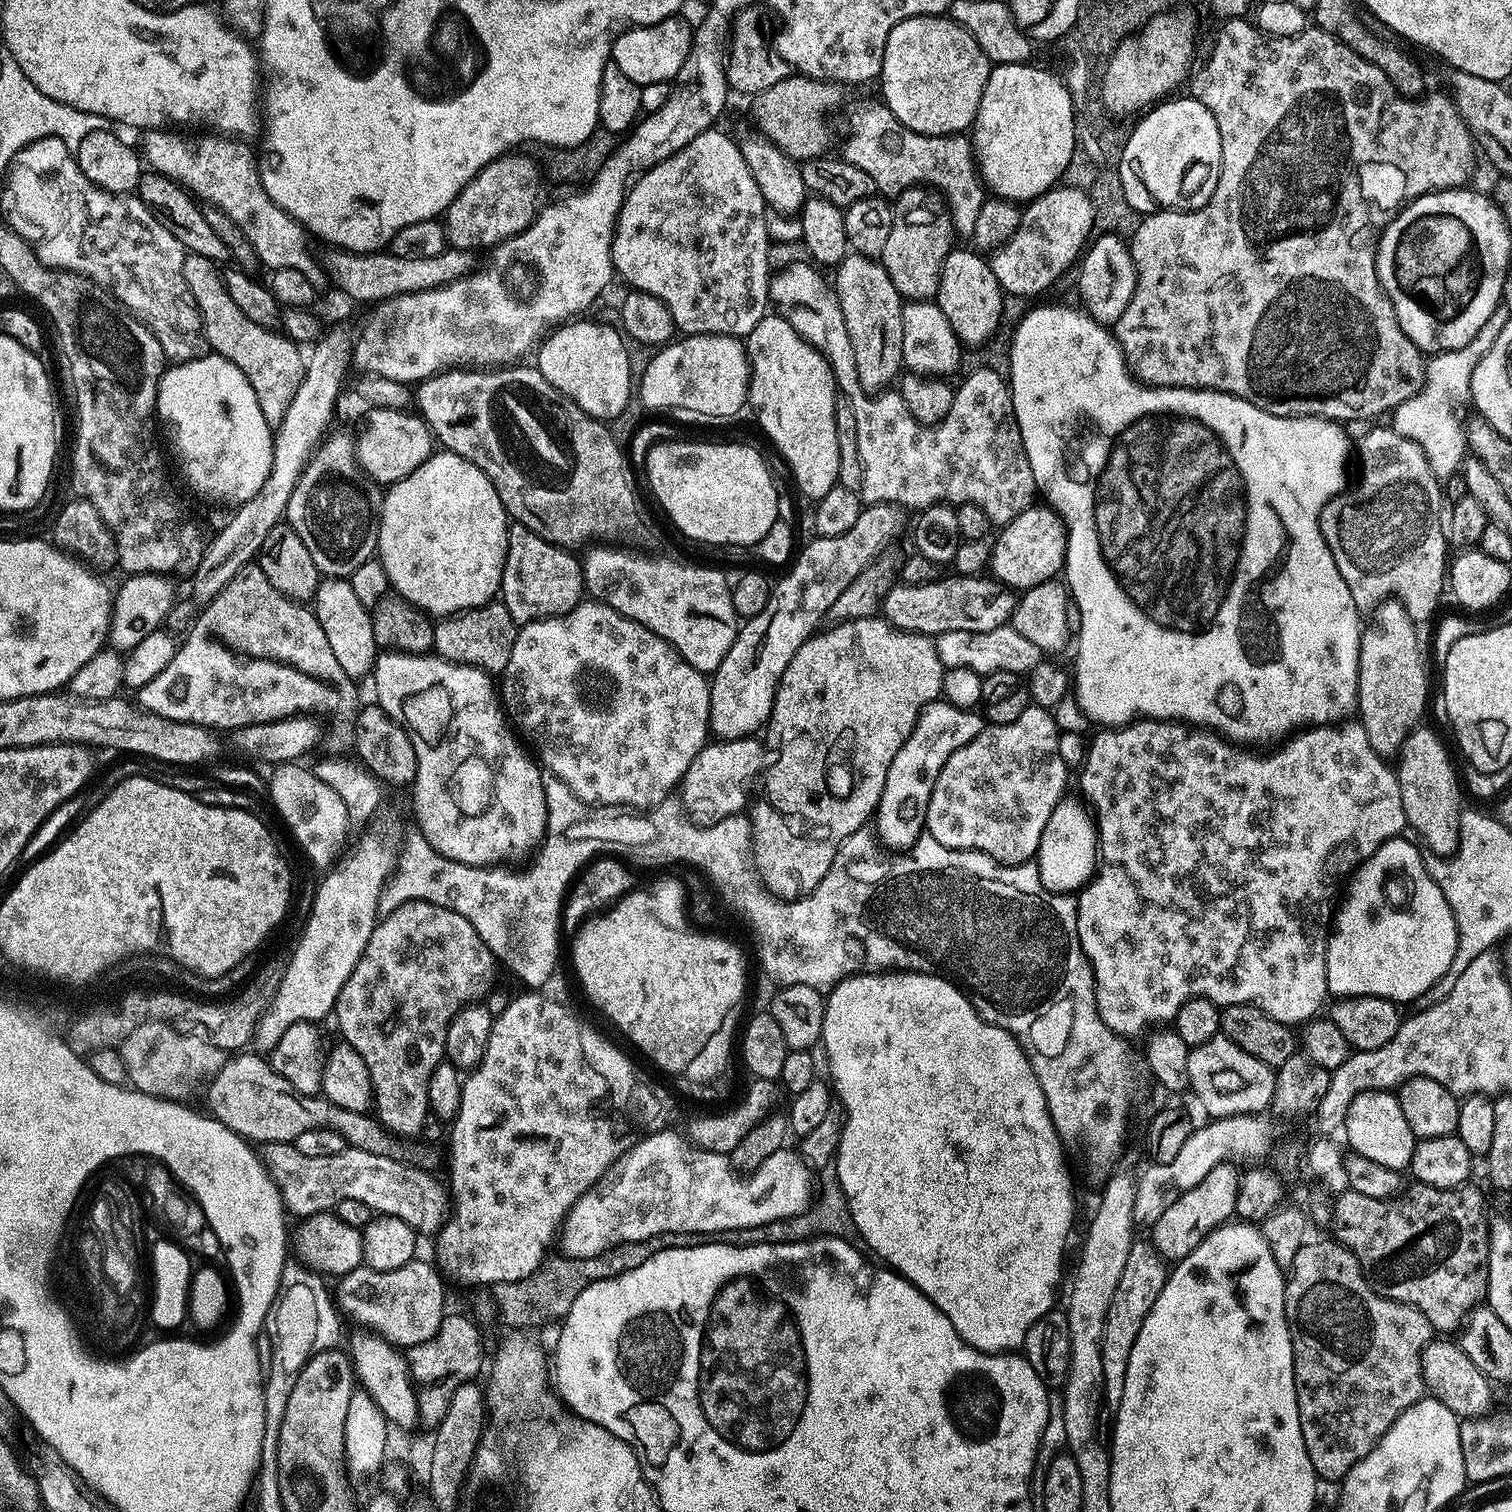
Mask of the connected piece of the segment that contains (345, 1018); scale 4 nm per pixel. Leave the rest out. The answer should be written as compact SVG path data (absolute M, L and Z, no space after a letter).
M415 900L395 908L394 911L387 913L377 923L376 928L370 934L370 942L366 942L366 950L362 950L362 954L350 974L350 978L346 978L346 986L342 986L342 990L338 994L334 1009L334 1021L336 1020L341 1034L344 1035L341 1036L343 1043L354 1046L354 1050L358 1050L358 1054L362 1054L362 1062L366 1062L366 1070L372 1083L374 1116L389 1133L395 1134L397 1137L412 1136L416 1131L420 1132L423 1129L424 1120L430 1113L428 1109L430 1074L434 1074L434 1070L445 1059L446 1030L450 1026L454 1014L458 1014L460 1008L463 1008L469 1002L475 1001L477 998L483 997L493 987L492 971L495 970L496 965L498 965L497 958L482 942L482 938L478 938L474 926L470 926L470 922L466 918L462 918L462 914L458 914L449 908L442 908L421 900Z

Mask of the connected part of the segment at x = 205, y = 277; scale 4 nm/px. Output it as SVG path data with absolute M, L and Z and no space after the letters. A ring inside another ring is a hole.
M185 255L184 277L196 309L200 312L209 349L215 355L234 362L234 366L246 374L246 382L254 386L254 398L258 398L262 418L266 418L270 426L277 426L285 417L302 382L306 360L303 355L300 357L301 349L279 331L250 322L250 318L246 318L246 314L242 314L242 310L230 302L230 294L226 294L221 273L213 261L201 256Z

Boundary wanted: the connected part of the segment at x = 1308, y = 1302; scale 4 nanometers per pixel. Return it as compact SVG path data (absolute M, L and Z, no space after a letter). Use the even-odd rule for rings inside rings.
M1332 1238L1314 1240L1305 1242L1302 1250L1298 1250L1298 1254L1294 1254L1294 1262L1287 1273L1284 1286L1284 1305L1286 1306L1290 1338L1292 1339L1294 1382L1296 1383L1296 1397L1298 1398L1298 1422L1302 1426L1302 1442L1306 1442L1306 1454L1310 1454L1310 1462L1314 1466L1317 1477L1321 1481L1336 1480L1335 1482L1340 1482L1359 1460L1366 1458L1366 1454L1370 1454L1370 1450L1374 1450L1377 1442L1388 1433L1390 1426L1394 1426L1394 1422L1404 1411L1417 1404L1419 1400L1425 1399L1426 1389L1422 1372L1422 1356L1429 1342L1434 1339L1434 1329L1430 1326L1428 1319L1416 1308L1411 1308L1409 1304L1400 1304L1396 1300L1380 1295L1370 1283L1363 1266L1358 1262L1358 1258L1346 1245Z

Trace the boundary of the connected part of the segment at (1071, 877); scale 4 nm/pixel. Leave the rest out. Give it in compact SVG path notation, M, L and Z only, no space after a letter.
M1065 798L1054 806L1046 830L1042 830L1040 849L1034 863L1040 870L1040 881L1046 890L1061 894L1076 894L1092 878L1098 863L1098 833L1090 812L1079 799Z

